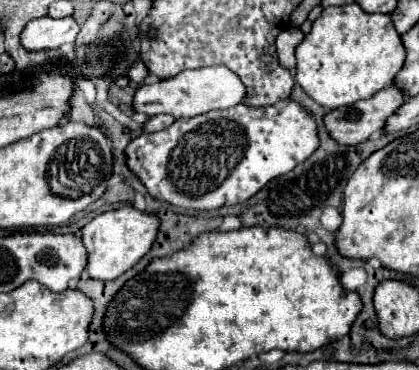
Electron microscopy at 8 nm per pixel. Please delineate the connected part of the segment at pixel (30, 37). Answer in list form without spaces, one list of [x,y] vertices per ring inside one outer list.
[[[42,16],[28,22],[28,26],[20,34],[20,44],[30,52],[60,48],[64,44],[74,44],[78,32],[80,32],[80,26],[72,16],[64,20]]]

